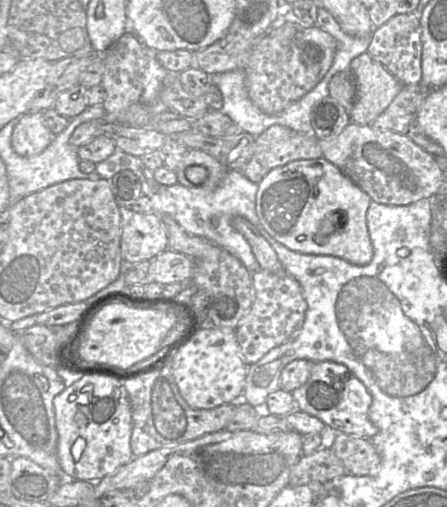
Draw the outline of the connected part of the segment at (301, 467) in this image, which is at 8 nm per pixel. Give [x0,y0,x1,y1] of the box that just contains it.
[289,448,347,486]

